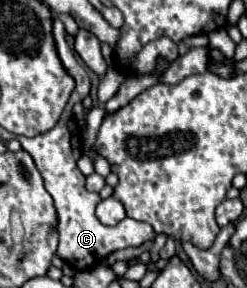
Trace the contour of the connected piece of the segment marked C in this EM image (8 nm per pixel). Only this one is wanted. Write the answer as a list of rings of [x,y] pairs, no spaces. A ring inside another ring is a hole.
[[[58,17],[54,19],[54,39],[56,39],[58,55],[60,55],[66,71],[76,81],[76,89],[74,89],[74,93],[72,93],[72,97],[70,97],[70,101],[68,101],[68,105],[66,105],[66,109],[64,109],[64,113],[62,113],[62,117],[60,117],[60,121],[56,123],[54,129],[38,135],[34,139],[18,137],[18,141],[20,141],[22,149],[28,151],[32,155],[32,159],[36,161],[36,167],[42,173],[46,191],[54,199],[54,207],[56,207],[56,213],[58,213],[58,233],[60,233],[60,243],[58,243],[56,255],[62,261],[68,261],[76,269],[84,271],[84,269],[90,269],[90,267],[102,263],[110,253],[114,253],[118,249],[140,247],[148,239],[154,239],[154,229],[144,221],[134,221],[132,217],[124,217],[115,226],[102,225],[96,219],[94,209],[100,203],[100,195],[86,191],[86,187],[84,187],[86,177],[80,173],[78,165],[76,165],[82,151],[80,151],[80,139],[76,139],[76,137],[80,137],[80,129],[78,129],[78,125],[74,121],[74,115],[72,115],[74,103],[82,101],[90,93],[90,79],[88,79],[84,63],[78,59],[78,55],[68,45],[66,29],[64,29],[64,25],[62,25],[62,21]]]

